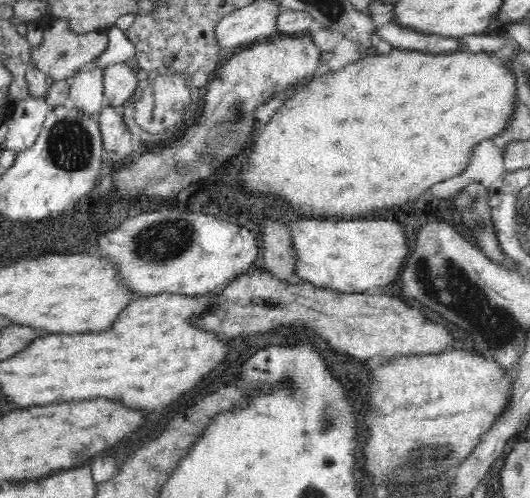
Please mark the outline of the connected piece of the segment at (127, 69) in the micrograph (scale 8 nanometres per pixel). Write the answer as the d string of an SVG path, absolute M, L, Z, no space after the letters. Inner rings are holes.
M116 63L102 69L102 95L104 104L121 109L136 88L138 72L130 63Z

